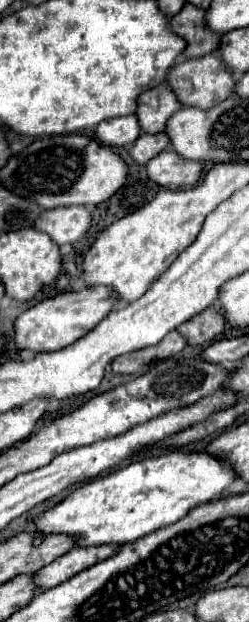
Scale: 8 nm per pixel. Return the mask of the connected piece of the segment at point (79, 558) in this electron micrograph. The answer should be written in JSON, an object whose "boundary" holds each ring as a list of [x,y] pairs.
{"boundary":[[[73,547],[69,553],[65,553],[63,557],[55,559],[53,563],[45,565],[37,575],[35,575],[35,583],[43,589],[55,587],[67,579],[71,579],[73,575],[77,575],[79,571],[85,571],[89,567],[93,567],[95,563],[105,561],[107,557],[115,555],[119,547]]]}

